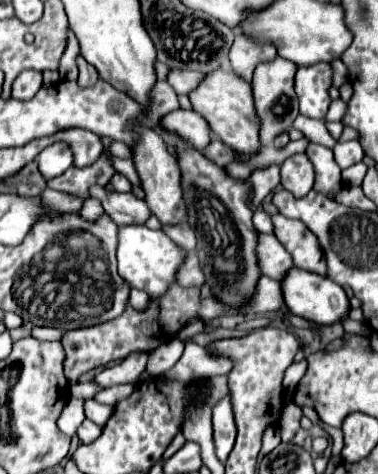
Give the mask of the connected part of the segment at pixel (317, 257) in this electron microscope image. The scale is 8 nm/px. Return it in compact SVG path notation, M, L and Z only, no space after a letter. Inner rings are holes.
M272 215L274 227L276 227L276 237L280 243L288 249L288 253L294 259L294 265L300 269L306 269L310 273L318 273L326 277L326 261L324 253L318 245L318 239L310 229L306 229L300 221L286 219L282 215Z

